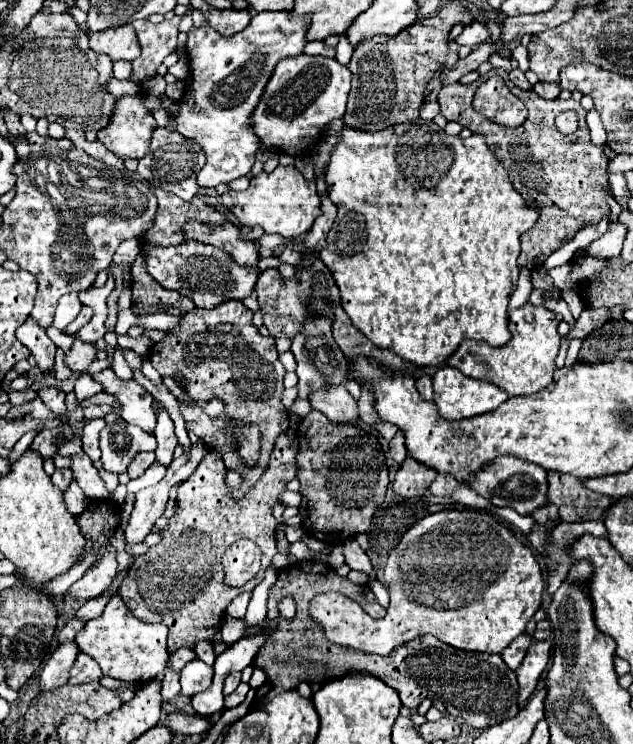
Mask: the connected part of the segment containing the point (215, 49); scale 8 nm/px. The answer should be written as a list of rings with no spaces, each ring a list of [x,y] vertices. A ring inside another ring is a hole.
[[[265,12],[253,16],[247,28],[227,38],[213,30],[209,22],[189,30],[187,56],[191,80],[187,92],[177,102],[175,130],[183,138],[197,142],[207,156],[205,166],[197,174],[197,184],[201,188],[229,184],[251,172],[253,154],[259,148],[257,136],[249,128],[253,106],[257,106],[261,90],[265,82],[269,82],[269,74],[273,74],[273,66],[283,58],[303,52],[307,28],[309,18],[305,16]]]

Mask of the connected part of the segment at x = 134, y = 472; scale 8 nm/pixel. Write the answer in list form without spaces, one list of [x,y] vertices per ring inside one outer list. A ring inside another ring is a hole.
[[[139,452],[139,454],[131,460],[131,464],[127,466],[129,478],[141,476],[153,462],[155,462],[155,452]]]

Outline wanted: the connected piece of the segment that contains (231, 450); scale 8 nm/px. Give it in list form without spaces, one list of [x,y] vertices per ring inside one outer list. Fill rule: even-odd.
[[[223,302],[221,306],[217,306],[217,310],[191,310],[187,316],[183,316],[183,324],[179,328],[171,330],[169,336],[165,336],[161,342],[153,344],[149,350],[149,360],[161,376],[181,374],[181,378],[185,378],[185,382],[189,382],[189,386],[185,386],[183,394],[187,394],[193,400],[219,398],[225,402],[225,414],[217,416],[217,418],[207,416],[199,406],[189,406],[185,402],[179,402],[179,406],[181,406],[187,430],[195,432],[199,438],[203,438],[209,448],[223,454],[225,468],[235,470],[241,476],[255,476],[255,468],[267,468],[275,438],[289,426],[289,414],[281,402],[281,394],[285,390],[283,388],[285,366],[277,358],[275,340],[271,336],[261,336],[259,330],[253,326],[251,316],[253,316],[253,312],[249,308],[245,308],[243,302]],[[231,420],[235,420],[237,426],[257,424],[261,428],[261,458],[255,468],[247,468],[241,462],[241,458],[237,456],[237,450],[235,450],[237,446],[231,440]]]

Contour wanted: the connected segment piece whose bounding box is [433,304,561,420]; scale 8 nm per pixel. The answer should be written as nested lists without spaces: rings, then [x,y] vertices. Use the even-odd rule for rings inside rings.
[[[525,304],[509,312],[509,330],[513,338],[505,346],[491,348],[485,342],[465,340],[457,348],[457,352],[447,360],[449,366],[439,368],[433,376],[433,402],[437,404],[439,416],[445,420],[473,418],[491,412],[493,408],[503,404],[509,398],[509,394],[527,396],[549,386],[549,382],[553,382],[555,358],[561,346],[557,326],[559,322],[555,320],[555,314],[549,312],[545,306]],[[477,356],[483,356],[483,362],[477,362]]]

